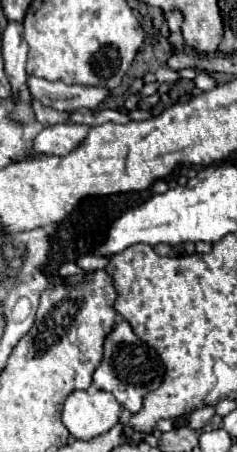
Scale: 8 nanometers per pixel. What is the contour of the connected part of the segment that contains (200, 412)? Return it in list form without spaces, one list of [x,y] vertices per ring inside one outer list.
[[[201,407],[201,409],[197,409],[197,411],[193,411],[189,415],[189,427],[201,429],[207,421],[211,421],[213,415],[215,415],[215,409],[213,407]]]

